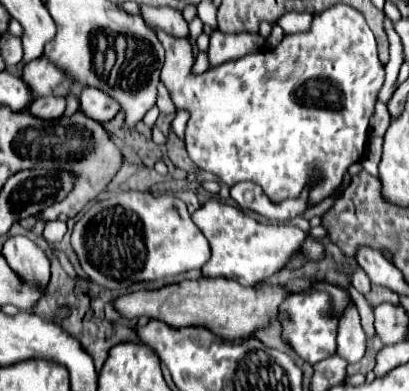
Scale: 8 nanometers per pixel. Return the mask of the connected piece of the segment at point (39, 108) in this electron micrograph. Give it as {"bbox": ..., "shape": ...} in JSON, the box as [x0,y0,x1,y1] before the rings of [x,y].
{"bbox":[29,96,65,120],"shape":[[[47,96],[47,98],[35,98],[29,112],[33,116],[39,118],[47,118],[47,120],[55,120],[59,116],[63,116],[65,112],[65,98],[55,98],[55,96]]]}

